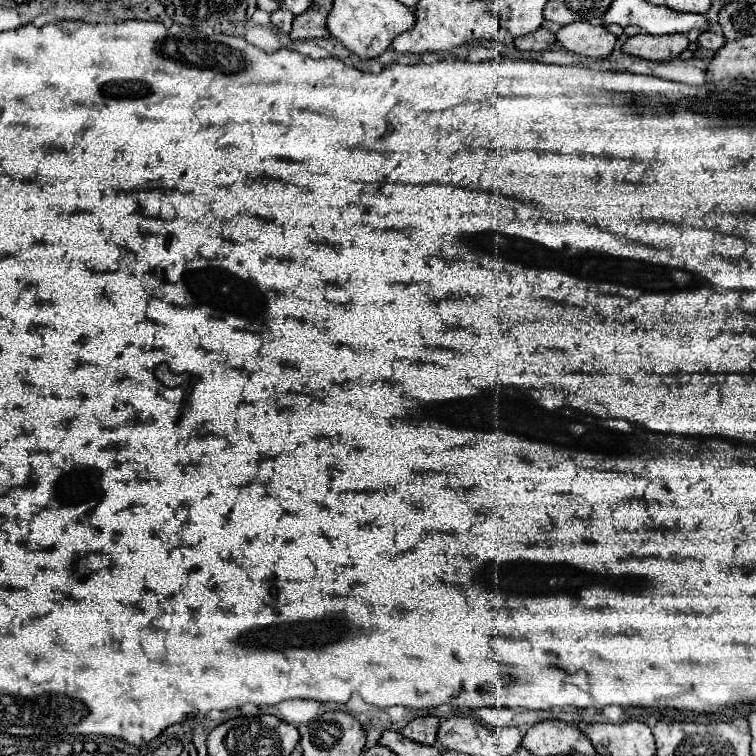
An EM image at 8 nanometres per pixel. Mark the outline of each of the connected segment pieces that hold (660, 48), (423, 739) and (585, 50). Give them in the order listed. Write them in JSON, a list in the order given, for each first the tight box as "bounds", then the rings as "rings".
[{"bounds":[623,33,689,61],"rings":[[[685,33],[673,35],[633,35],[623,43],[623,53],[651,61],[671,61],[689,47]]]},{"bounds":[401,717,439,745],"rings":[[[417,717],[401,729],[401,735],[421,745],[433,745],[437,741],[437,729],[439,729],[437,717]]]},{"bounds":[557,21,617,57],"rings":[[[577,21],[573,25],[565,25],[557,31],[557,41],[567,49],[583,57],[607,57],[617,37],[601,25],[591,25],[587,21]]]}]

